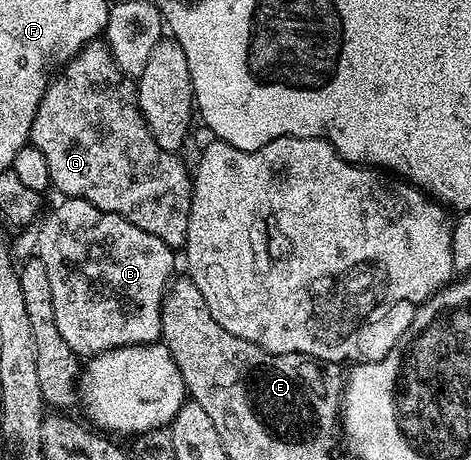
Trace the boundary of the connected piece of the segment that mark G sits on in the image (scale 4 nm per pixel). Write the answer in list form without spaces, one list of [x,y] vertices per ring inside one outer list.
[[[98,38],[84,44],[79,50],[79,54],[75,54],[75,58],[69,60],[69,63],[50,79],[47,90],[39,102],[39,110],[35,110],[35,122],[31,122],[29,143],[37,147],[43,154],[43,158],[47,158],[47,166],[51,170],[51,185],[54,189],[58,188],[62,192],[60,194],[62,197],[91,202],[91,206],[95,206],[104,212],[119,214],[123,218],[127,218],[127,222],[139,226],[139,230],[147,230],[147,234],[155,234],[155,238],[167,242],[169,248],[174,250],[184,249],[185,239],[187,238],[187,218],[189,217],[191,198],[193,197],[193,178],[190,169],[185,169],[184,162],[180,160],[182,157],[178,153],[163,150],[155,142],[151,130],[145,125],[141,108],[137,104],[137,85],[130,77],[119,70],[109,45],[105,43],[104,39]]]

